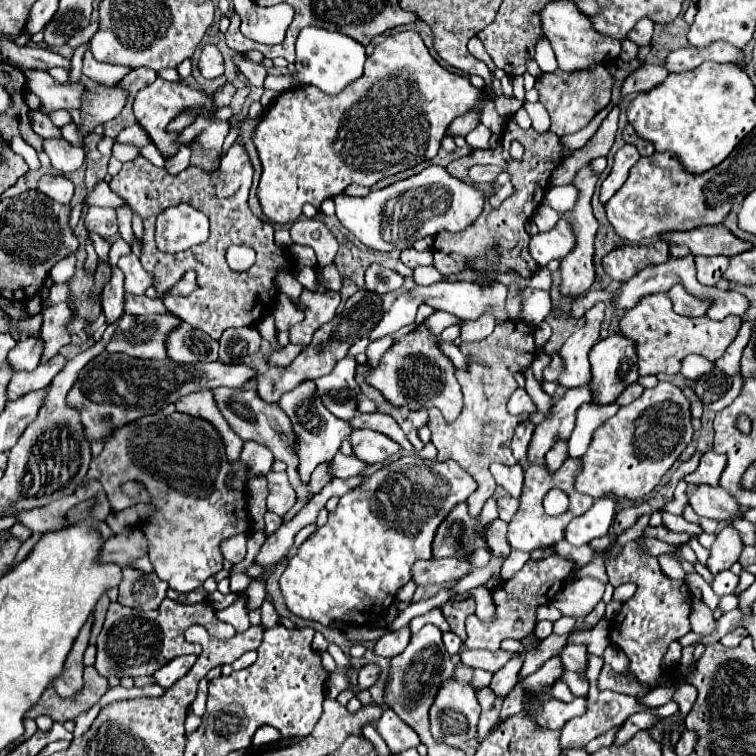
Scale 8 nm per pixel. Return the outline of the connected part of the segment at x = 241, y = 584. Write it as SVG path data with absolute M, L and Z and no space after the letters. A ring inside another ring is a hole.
M235 573L229 577L231 592L237 593L243 591L247 587L247 581L249 577L245 573Z

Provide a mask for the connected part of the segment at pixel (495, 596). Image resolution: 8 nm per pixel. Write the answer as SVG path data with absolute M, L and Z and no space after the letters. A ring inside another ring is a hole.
M555 553L545 557L545 559L539 559L539 561L529 559L520 571L499 587L504 589L506 593L495 593L495 591L491 593L491 599L495 605L495 617L491 621L479 621L475 615L467 617L465 647L467 649L491 649L491 651L495 651L495 649L499 649L503 639L521 641L523 637L527 637L535 627L537 607L553 601L553 597L563 587L563 581L567 579L567 575L571 571L573 571L573 563L567 559L561 559Z

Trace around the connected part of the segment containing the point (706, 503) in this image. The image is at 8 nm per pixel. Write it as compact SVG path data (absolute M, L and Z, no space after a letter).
M701 485L689 493L689 503L699 517L707 517L713 521L727 521L727 519L741 519L743 511L735 497L723 487Z

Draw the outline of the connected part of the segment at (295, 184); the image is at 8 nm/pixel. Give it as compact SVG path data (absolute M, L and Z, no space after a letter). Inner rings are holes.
M401 31L387 37L367 57L365 73L357 81L347 85L339 95L327 95L313 85L293 87L289 91L283 91L277 97L275 105L271 105L271 109L267 109L267 113L261 117L253 141L263 163L263 175L257 187L263 213L273 223L293 223L299 219L301 207L305 203L311 203L319 209L323 199L343 193L351 183L371 187L383 177L433 159L451 121L467 113L467 109L471 109L471 105L477 105L479 101L481 89L473 87L467 77L443 69L429 55L417 31ZM415 91L421 97L419 101L423 101L421 111L417 109Z

